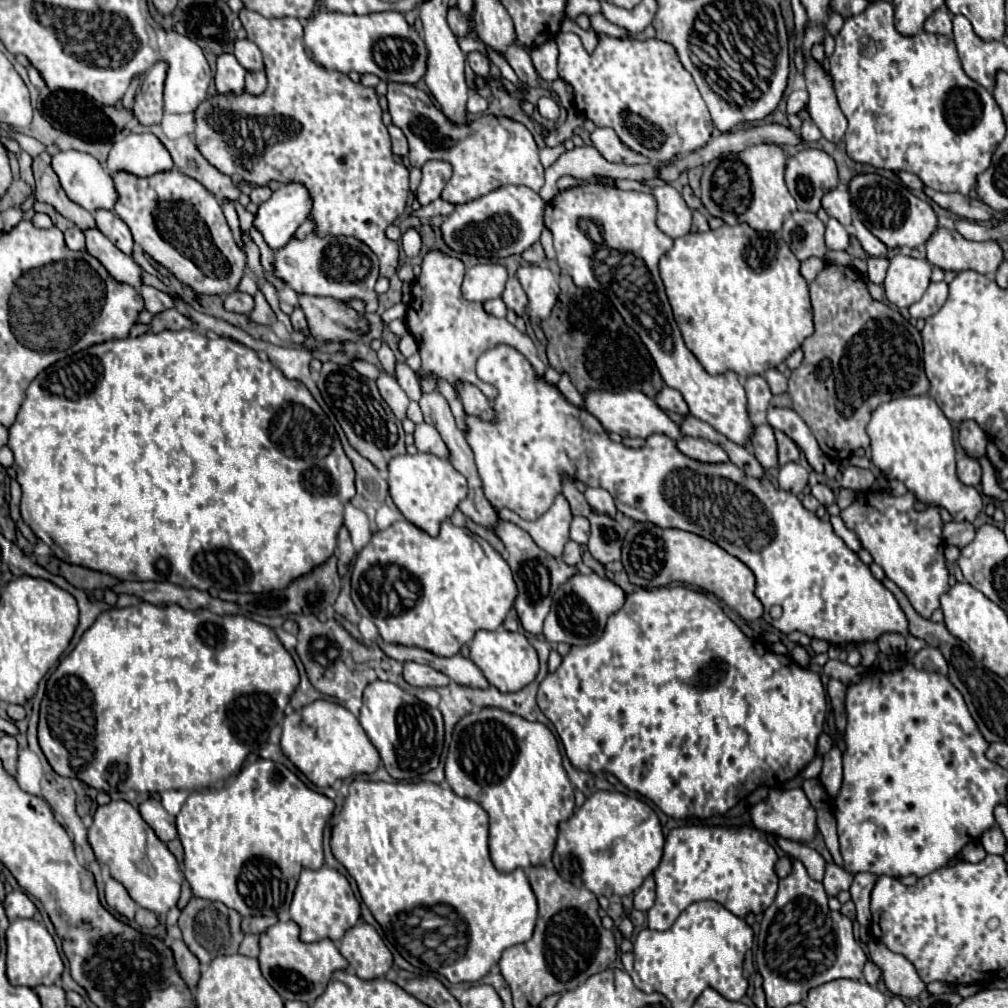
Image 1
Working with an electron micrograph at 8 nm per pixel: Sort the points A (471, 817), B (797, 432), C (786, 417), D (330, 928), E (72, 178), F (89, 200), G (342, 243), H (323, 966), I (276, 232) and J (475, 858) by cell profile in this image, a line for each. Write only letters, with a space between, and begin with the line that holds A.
A J
B C
D
E F
G
H
I

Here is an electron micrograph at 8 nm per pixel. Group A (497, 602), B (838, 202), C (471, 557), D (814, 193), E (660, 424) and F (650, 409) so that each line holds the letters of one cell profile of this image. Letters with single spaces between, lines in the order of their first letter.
A C
B
D
E F

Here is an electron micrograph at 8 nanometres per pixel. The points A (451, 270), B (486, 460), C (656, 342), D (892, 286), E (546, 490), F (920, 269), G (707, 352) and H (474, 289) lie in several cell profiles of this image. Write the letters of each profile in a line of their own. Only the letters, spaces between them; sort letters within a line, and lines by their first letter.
A
B E
C
D F
G
H

